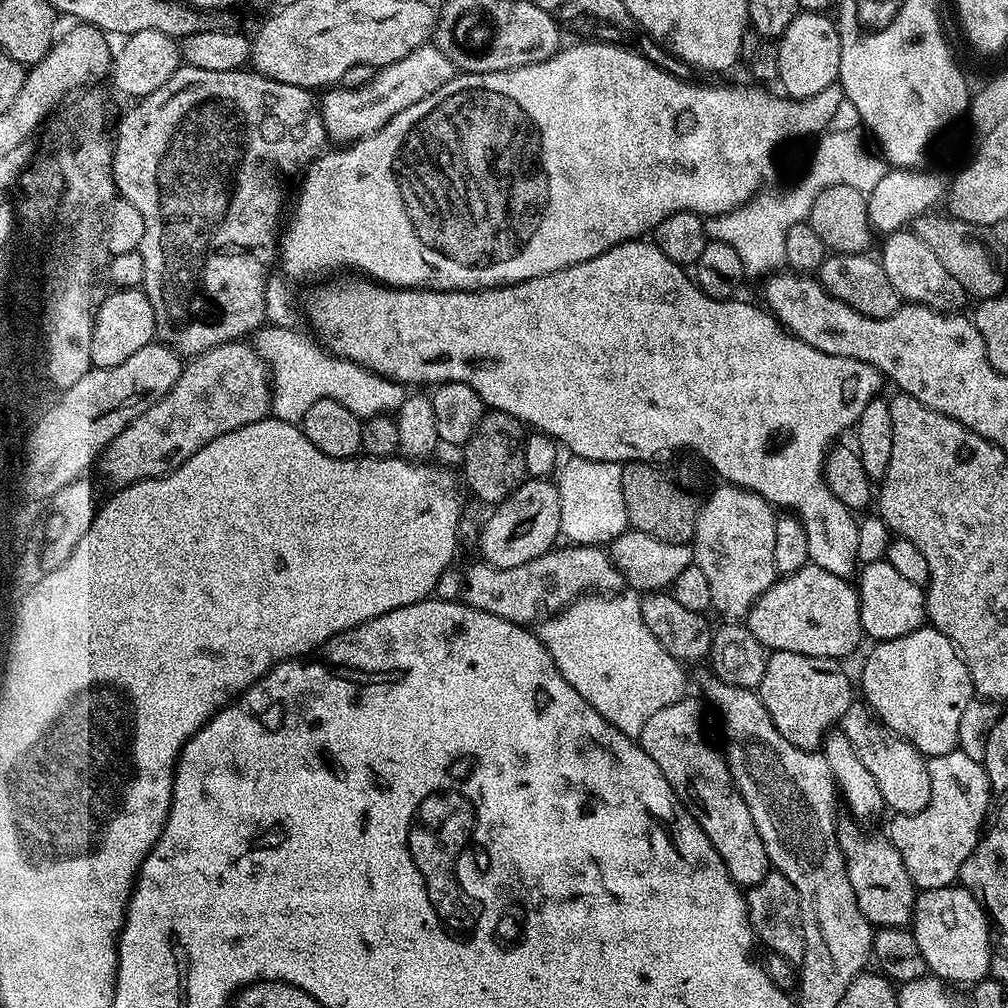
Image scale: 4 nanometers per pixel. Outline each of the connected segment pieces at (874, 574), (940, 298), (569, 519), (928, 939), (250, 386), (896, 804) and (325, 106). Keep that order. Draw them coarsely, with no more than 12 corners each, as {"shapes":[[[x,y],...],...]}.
{"shapes":[[[886,559],[859,569],[860,627],[873,641],[926,624],[926,592]],[[911,230],[878,259],[901,298],[956,314],[964,288]],[[567,457],[561,535],[602,546],[629,527],[621,464]],[[963,886],[925,888],[910,931],[927,971],[975,986],[990,921]],[[248,342],[191,357],[104,447],[112,486],[166,476],[272,406]],[[864,702],[838,727],[896,814],[930,802],[926,757]],[[429,42],[361,88],[318,100],[329,141],[347,146],[450,82]]]}

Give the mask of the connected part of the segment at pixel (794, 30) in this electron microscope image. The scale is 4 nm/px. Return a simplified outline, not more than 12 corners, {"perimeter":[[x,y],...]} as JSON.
{"perimeter":[[796,13],[778,37],[779,87],[791,99],[840,79],[831,15]]}

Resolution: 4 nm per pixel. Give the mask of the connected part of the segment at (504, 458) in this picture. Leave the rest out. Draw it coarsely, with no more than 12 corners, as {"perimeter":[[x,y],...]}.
{"perimeter":[[485,411],[462,446],[464,480],[487,506],[528,476],[525,425]]}

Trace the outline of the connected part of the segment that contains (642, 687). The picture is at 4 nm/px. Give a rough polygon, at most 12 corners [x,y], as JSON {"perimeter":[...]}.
{"perimeter":[[636,594],[543,621],[554,666],[618,730],[681,699]]}

